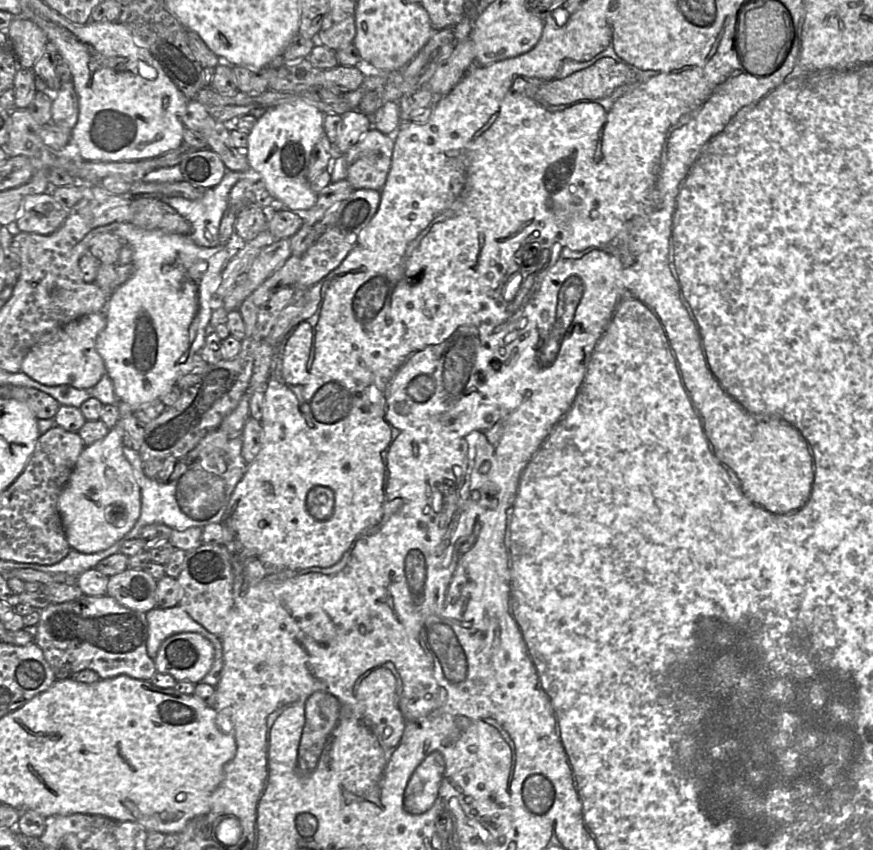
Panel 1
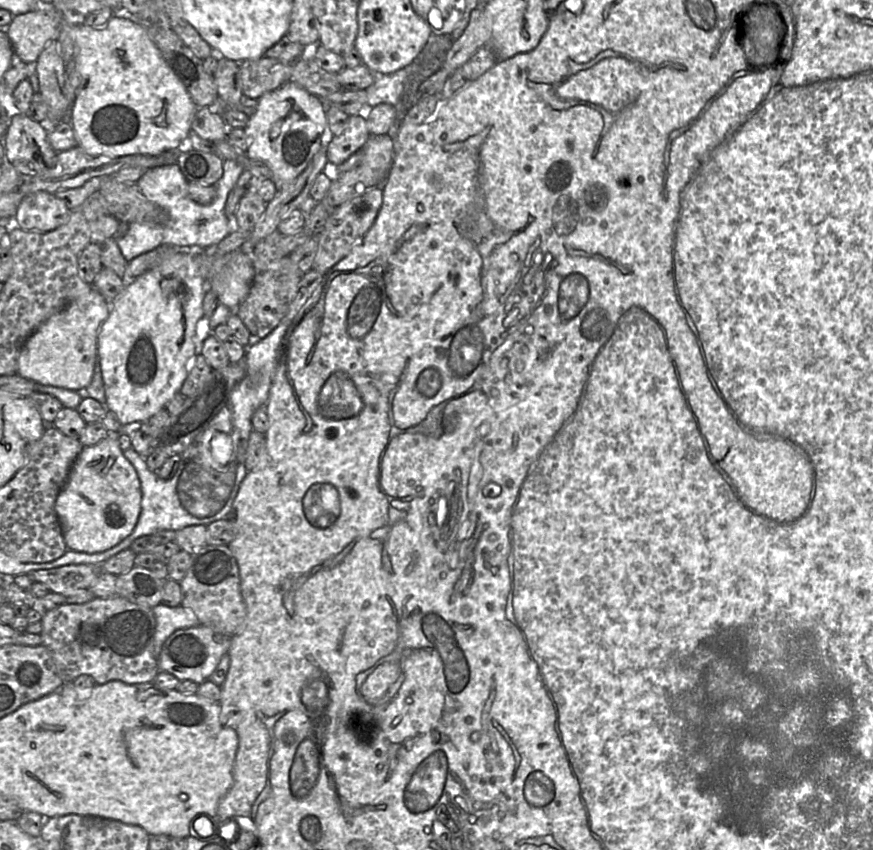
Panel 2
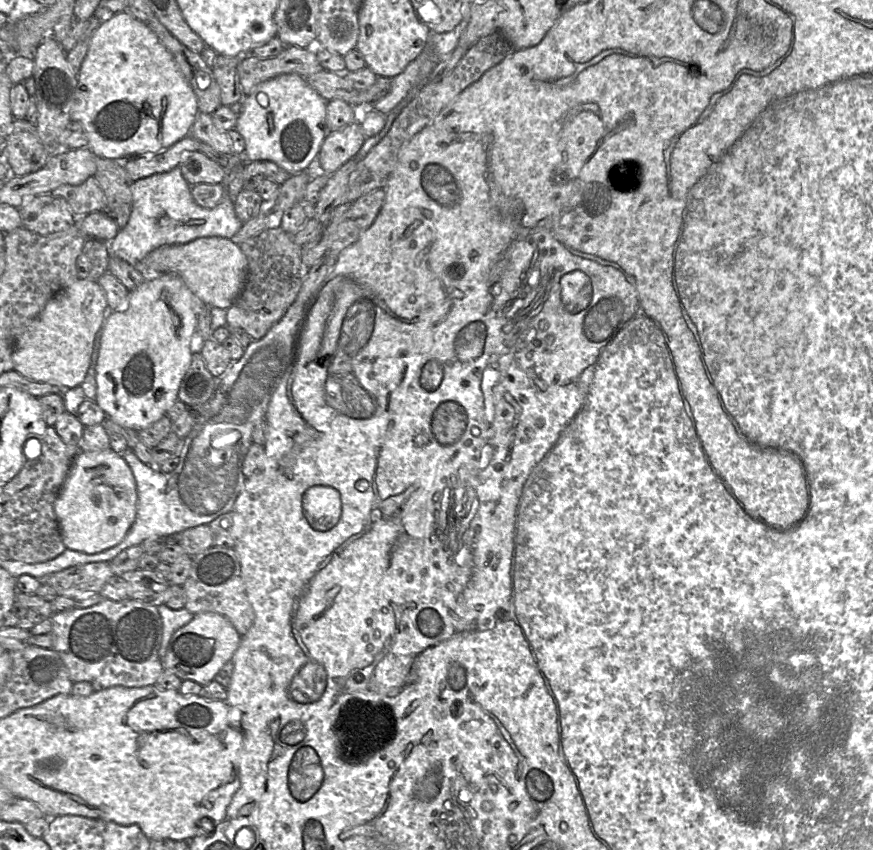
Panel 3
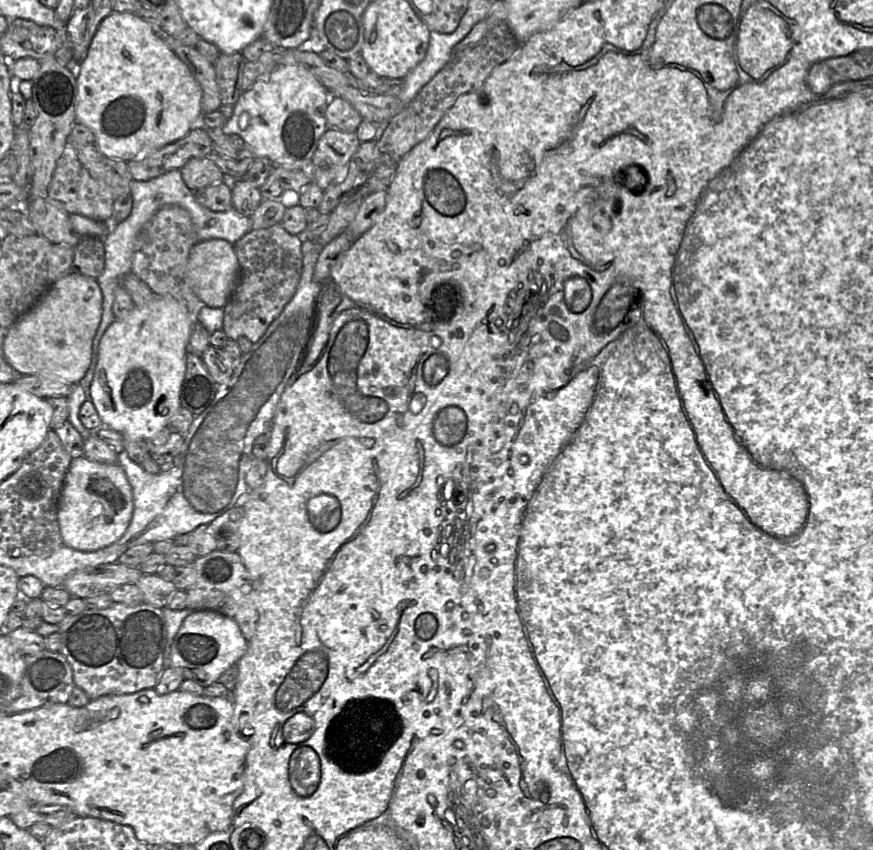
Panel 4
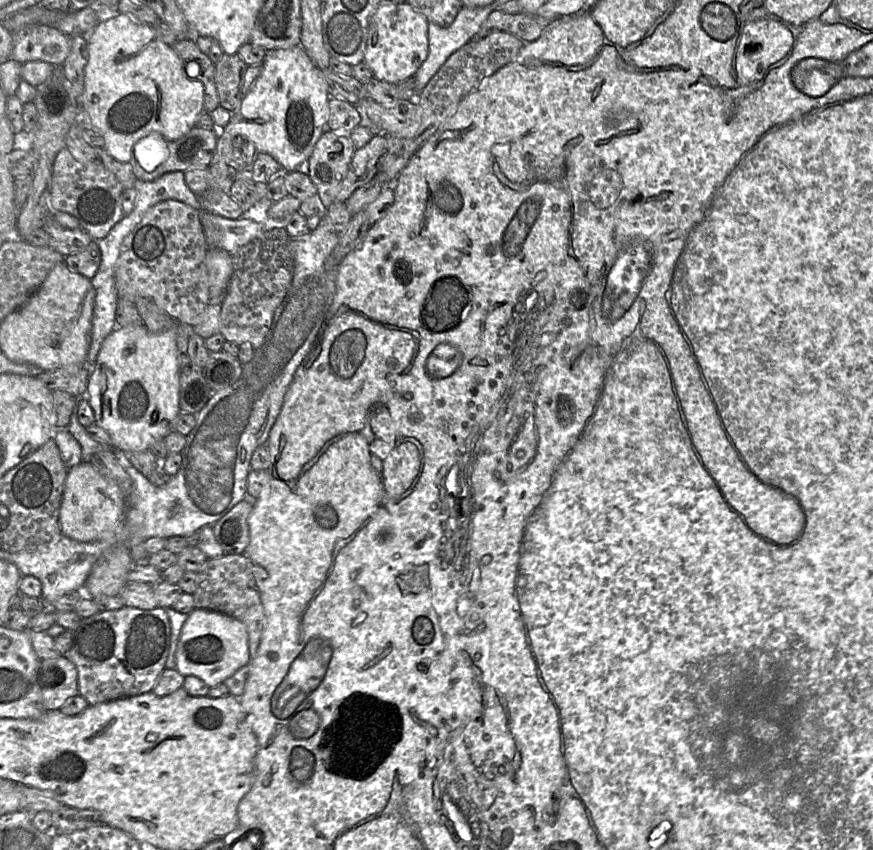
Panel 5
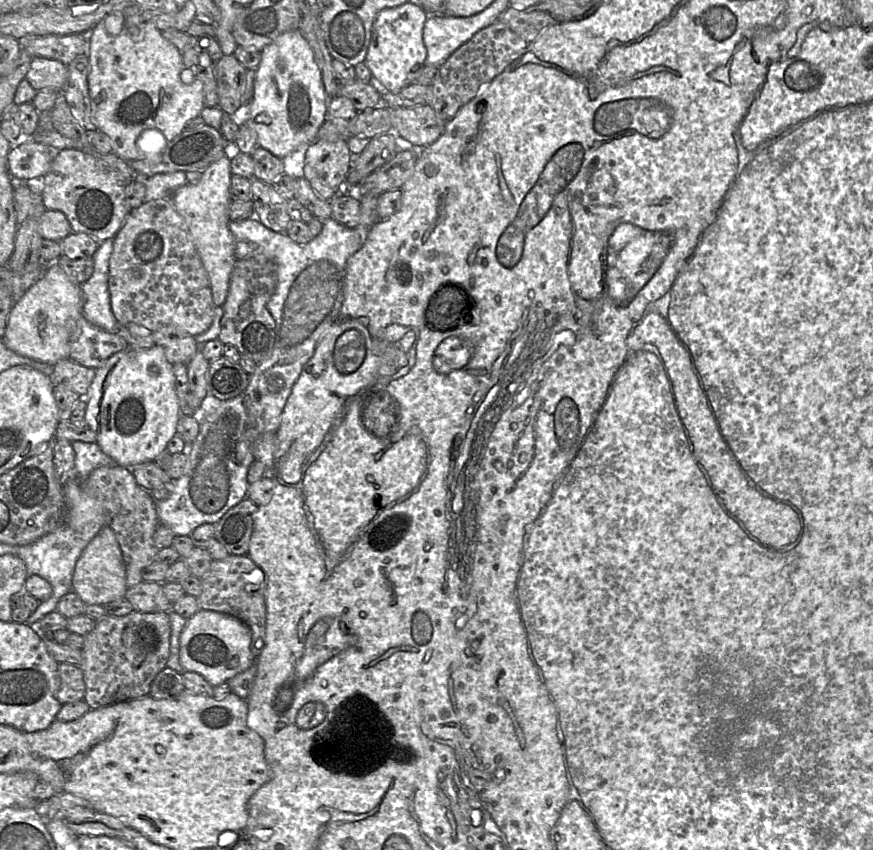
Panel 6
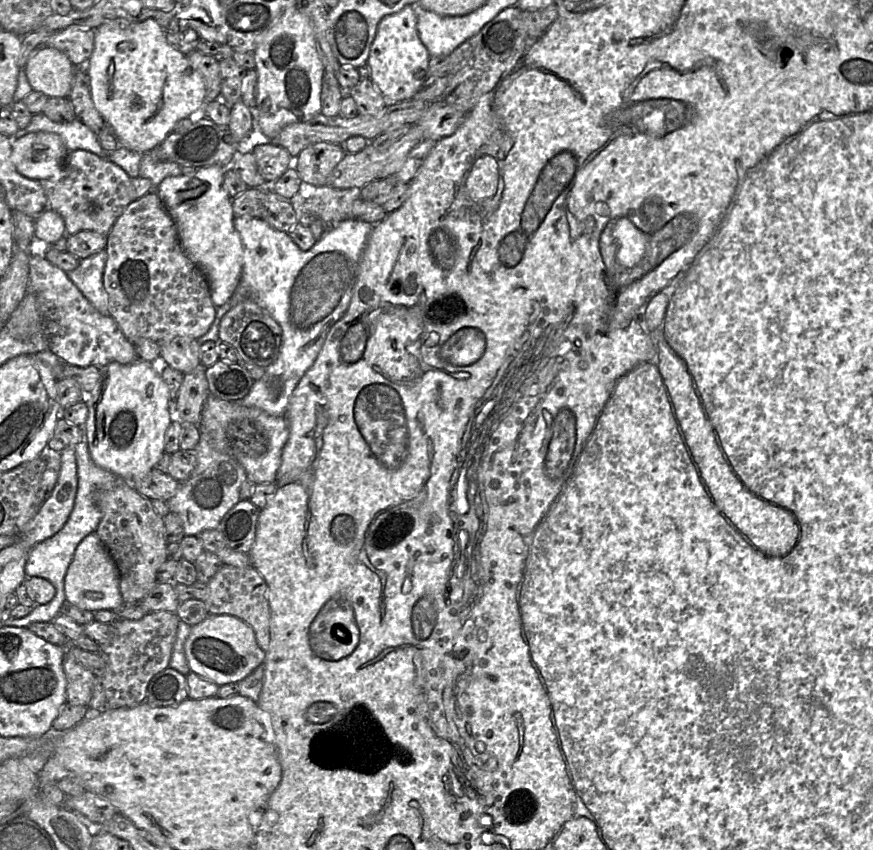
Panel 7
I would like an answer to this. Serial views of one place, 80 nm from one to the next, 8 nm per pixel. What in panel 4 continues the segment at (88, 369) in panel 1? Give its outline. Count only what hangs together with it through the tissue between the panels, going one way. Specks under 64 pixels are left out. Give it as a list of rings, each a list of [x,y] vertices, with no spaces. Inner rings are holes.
[[[72,271],[68,275],[56,281],[36,302],[36,304],[28,312],[18,318],[18,320],[10,327],[3,342],[4,358],[20,374],[37,375],[46,379],[67,382],[72,385],[80,384],[79,382],[85,376],[91,364],[93,339],[101,322],[102,311],[103,294],[97,280]]]

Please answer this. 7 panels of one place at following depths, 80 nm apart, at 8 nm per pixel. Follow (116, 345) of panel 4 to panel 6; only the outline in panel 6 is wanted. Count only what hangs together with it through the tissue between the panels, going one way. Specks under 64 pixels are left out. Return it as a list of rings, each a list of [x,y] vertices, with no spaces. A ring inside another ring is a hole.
[[[157,344],[147,349],[127,348],[109,357],[96,369],[86,400],[86,423],[97,433],[96,443],[105,454],[123,467],[154,461],[178,430],[180,406],[173,364],[167,360],[163,348]]]

